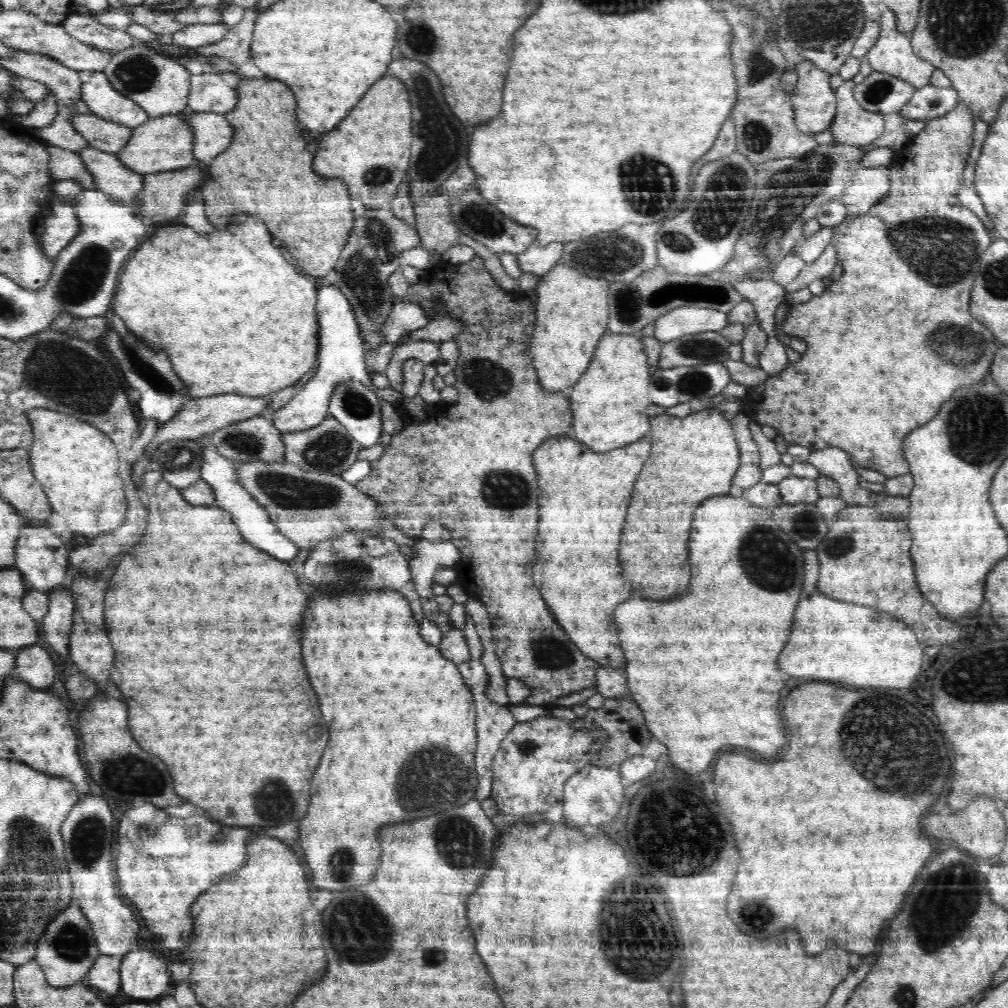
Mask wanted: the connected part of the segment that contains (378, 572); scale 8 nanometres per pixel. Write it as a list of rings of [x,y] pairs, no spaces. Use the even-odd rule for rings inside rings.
[[[344,532],[340,536],[332,536],[313,546],[304,563],[304,578],[320,594],[330,596],[370,590],[395,590],[403,593],[410,601],[416,621],[421,622],[425,617],[422,598],[415,589],[409,558],[400,553],[398,545],[398,541],[374,537],[364,532]]]

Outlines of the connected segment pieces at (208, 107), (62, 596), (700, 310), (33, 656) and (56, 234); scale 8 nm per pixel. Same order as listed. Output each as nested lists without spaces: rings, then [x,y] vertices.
[[[218,73],[191,74],[186,108],[190,112],[210,112],[225,115],[236,106],[233,84]]]
[[[58,586],[48,594],[49,606],[40,631],[46,636],[46,642],[60,656],[70,652],[70,636],[74,619],[75,602],[71,589]]]
[[[681,305],[655,320],[653,337],[667,343],[680,336],[720,331],[726,324],[729,320],[724,311],[708,309],[705,305]]]
[[[39,643],[16,653],[12,676],[37,691],[48,691],[55,682],[54,660]]]
[[[54,195],[49,202],[44,224],[38,235],[42,251],[46,253],[46,256],[54,259],[76,236],[78,227],[72,201],[66,201],[64,197]]]

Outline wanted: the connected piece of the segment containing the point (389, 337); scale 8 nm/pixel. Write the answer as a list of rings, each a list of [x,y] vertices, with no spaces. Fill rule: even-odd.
[[[396,302],[380,335],[384,335],[384,342],[394,343],[404,333],[426,326],[428,321],[424,310],[416,303]]]

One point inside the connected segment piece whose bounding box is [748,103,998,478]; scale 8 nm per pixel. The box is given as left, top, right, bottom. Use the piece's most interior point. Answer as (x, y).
(826, 399)

